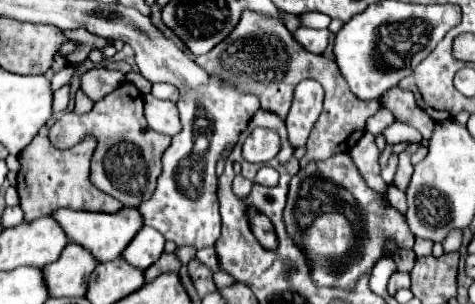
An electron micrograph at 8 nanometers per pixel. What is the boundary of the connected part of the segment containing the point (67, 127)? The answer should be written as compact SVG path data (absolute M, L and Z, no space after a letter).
M122 83L116 91L100 99L90 113L78 115L76 111L66 111L50 127L50 141L56 147L72 147L86 135L92 135L96 139L90 181L100 191L116 197L124 207L138 207L154 193L156 179L162 171L160 159L170 145L168 135L154 133L154 129L148 127L142 107L142 93L132 83Z

